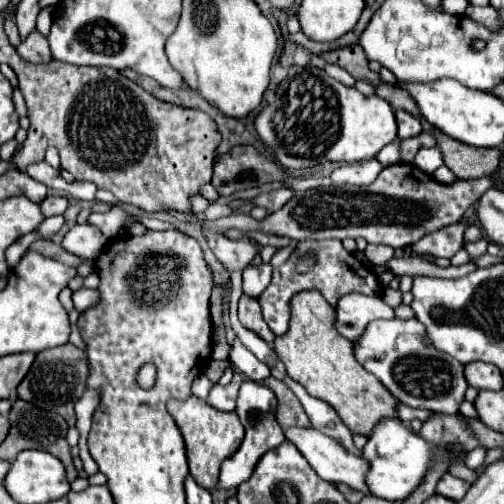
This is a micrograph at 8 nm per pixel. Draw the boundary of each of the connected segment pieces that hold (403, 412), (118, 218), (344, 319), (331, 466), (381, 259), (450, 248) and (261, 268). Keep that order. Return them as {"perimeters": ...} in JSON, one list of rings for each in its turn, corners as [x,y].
{"perimeters":[[[[396,403],[396,415],[404,421],[404,423],[410,423],[410,419],[414,419],[414,417],[418,417],[420,421],[424,421],[426,419],[426,415],[430,415],[430,411],[422,411],[422,409],[412,409],[412,407],[408,407],[408,405],[404,405],[404,403]]],[[[112,207],[106,213],[92,213],[88,217],[88,223],[96,225],[98,229],[102,229],[104,237],[112,239],[112,237],[116,237],[120,233],[120,229],[124,225],[128,225],[128,219],[130,219],[130,215],[126,211],[122,211],[120,207]]],[[[348,293],[340,297],[336,305],[336,321],[334,327],[338,333],[354,341],[362,329],[374,319],[392,319],[394,309],[388,307],[380,297],[366,297],[358,293]]],[[[292,427],[286,429],[286,439],[292,441],[298,451],[306,457],[306,461],[310,463],[310,467],[326,481],[342,481],[346,485],[350,485],[352,489],[364,493],[366,497],[372,495],[372,491],[366,485],[366,473],[370,469],[368,461],[362,457],[356,457],[352,453],[346,453],[346,449],[342,449],[342,445],[338,445],[334,439],[326,437],[324,433],[318,433],[316,429],[300,429],[300,427]]],[[[368,244],[364,253],[371,263],[381,266],[393,258],[394,249],[385,245]]],[[[470,219],[458,221],[454,225],[448,225],[446,229],[428,233],[420,241],[412,245],[412,253],[432,253],[434,257],[452,257],[456,251],[462,249],[464,231],[472,225]]],[[[248,265],[244,269],[244,293],[250,297],[260,297],[260,293],[266,289],[272,277],[272,265]]]]}

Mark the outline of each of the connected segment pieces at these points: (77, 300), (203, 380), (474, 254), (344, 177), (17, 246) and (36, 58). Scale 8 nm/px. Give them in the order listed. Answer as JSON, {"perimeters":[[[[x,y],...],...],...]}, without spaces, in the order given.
{"perimeters":[[[[78,289],[72,293],[72,301],[74,301],[74,307],[78,311],[86,311],[90,305],[96,305],[98,303],[98,291],[96,289]]],[[[202,375],[202,377],[196,377],[196,379],[194,379],[194,389],[192,389],[192,393],[194,393],[194,395],[198,395],[198,397],[206,399],[206,397],[208,397],[208,393],[210,393],[210,389],[212,389],[212,381],[210,381],[206,375]]],[[[480,239],[480,241],[476,241],[476,243],[468,243],[468,245],[466,245],[466,251],[468,251],[472,263],[486,253],[486,245],[488,245],[486,239]]],[[[368,159],[368,161],[350,163],[334,169],[330,179],[333,185],[370,185],[380,171],[382,165],[376,159]]],[[[30,232],[15,241],[12,245],[10,245],[10,247],[7,248],[5,251],[5,258],[11,269],[14,268],[21,260],[30,244],[38,239],[40,239],[40,236],[37,233]]],[[[34,29],[20,45],[18,45],[18,53],[26,59],[26,61],[32,61],[32,63],[46,63],[52,59],[50,55],[50,49],[48,49],[48,41],[46,37]]]]}

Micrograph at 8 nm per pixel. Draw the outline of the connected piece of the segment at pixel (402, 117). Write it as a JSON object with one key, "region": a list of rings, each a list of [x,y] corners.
{"region":[[[396,111],[396,121],[398,121],[398,137],[400,139],[416,137],[422,133],[422,125],[420,125],[418,117],[414,117],[406,111]]]}

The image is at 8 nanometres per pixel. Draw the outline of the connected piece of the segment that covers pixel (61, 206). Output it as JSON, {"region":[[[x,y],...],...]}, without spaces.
{"region":[[[50,193],[42,203],[40,203],[40,209],[42,209],[42,215],[44,217],[52,217],[52,215],[62,215],[68,207],[68,197],[66,195],[58,195],[58,193]]]}

